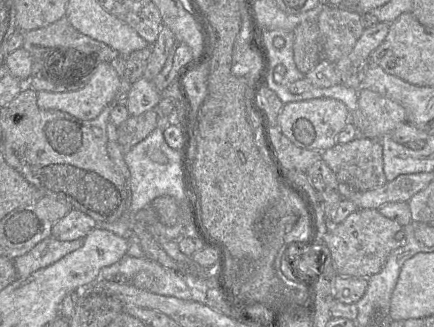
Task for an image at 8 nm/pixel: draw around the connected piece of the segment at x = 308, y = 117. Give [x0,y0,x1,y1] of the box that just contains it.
[277,98,351,151]

